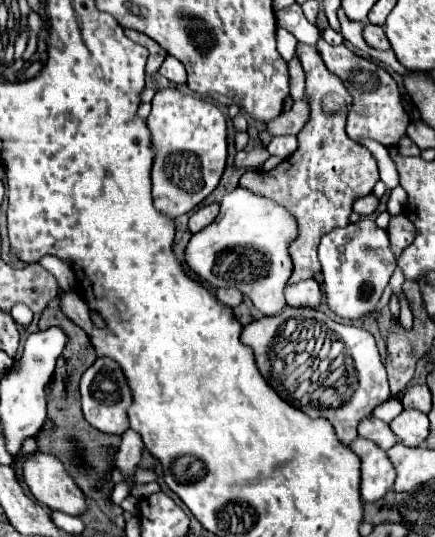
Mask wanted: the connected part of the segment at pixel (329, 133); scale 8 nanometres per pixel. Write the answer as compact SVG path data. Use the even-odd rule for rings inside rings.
M298 44L296 56L302 62L306 74L306 94L312 106L312 118L308 120L308 126L304 126L304 130L298 134L300 146L290 158L282 160L276 168L268 172L252 170L240 178L240 186L252 190L254 194L270 198L276 204L290 210L292 214L296 214L300 236L296 242L292 242L290 248L294 260L294 272L288 284L312 278L314 274L320 272L320 262L316 258L320 238L332 232L334 228L348 226L350 222L348 218L352 214L352 202L360 196L370 194L374 184L380 180L376 158L364 146L348 138L346 112L340 110L336 114L326 114L324 108L320 106L320 100L324 100L324 96L328 94L342 96L342 100L346 100L348 104L350 96L348 90L344 90L344 84L334 74L328 74L324 60L320 58L316 48L308 44Z

